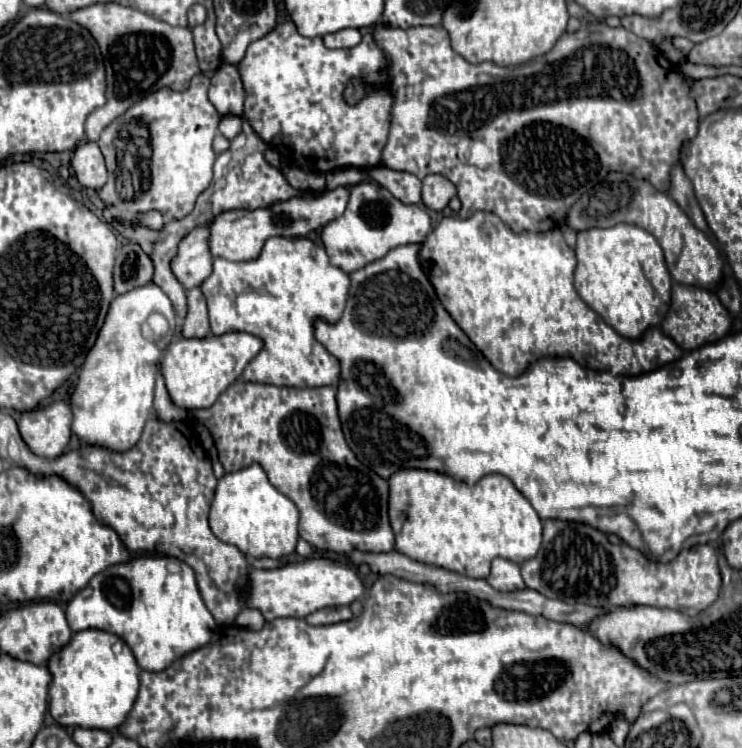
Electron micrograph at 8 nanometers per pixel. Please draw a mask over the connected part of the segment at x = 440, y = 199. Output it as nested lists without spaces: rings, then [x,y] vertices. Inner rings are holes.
[[[430,174],[422,180],[422,202],[430,210],[444,210],[450,198],[456,196],[456,186],[440,174]]]

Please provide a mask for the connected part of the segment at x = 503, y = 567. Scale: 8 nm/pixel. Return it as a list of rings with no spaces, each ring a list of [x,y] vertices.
[[[494,558],[492,562],[492,572],[486,578],[486,582],[500,592],[514,592],[514,590],[524,590],[526,584],[520,576],[520,566],[512,560],[506,558]]]

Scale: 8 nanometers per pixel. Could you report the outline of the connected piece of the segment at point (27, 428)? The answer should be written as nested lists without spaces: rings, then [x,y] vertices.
[[[66,402],[24,412],[18,428],[28,448],[44,458],[56,458],[72,438],[72,410]]]

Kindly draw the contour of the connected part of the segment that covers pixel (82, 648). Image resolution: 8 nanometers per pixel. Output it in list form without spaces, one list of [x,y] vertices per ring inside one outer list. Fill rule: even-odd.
[[[82,630],[76,632],[68,646],[64,646],[54,658],[50,658],[48,668],[52,672],[50,682],[50,714],[62,726],[82,726],[82,728],[96,728],[114,732],[128,716],[134,706],[140,688],[140,668],[134,660],[132,650],[126,646],[124,640],[118,636],[104,632],[104,630]]]

